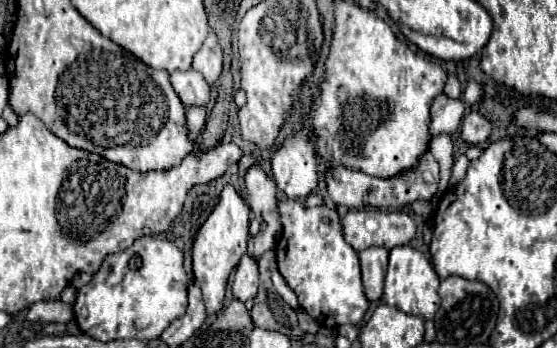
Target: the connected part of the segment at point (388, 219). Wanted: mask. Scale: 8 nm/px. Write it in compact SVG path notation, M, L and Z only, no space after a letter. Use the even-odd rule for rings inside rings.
M347 210L341 216L343 236L351 248L365 250L369 246L385 246L395 248L407 244L415 236L415 222L405 212L379 212L379 210Z

